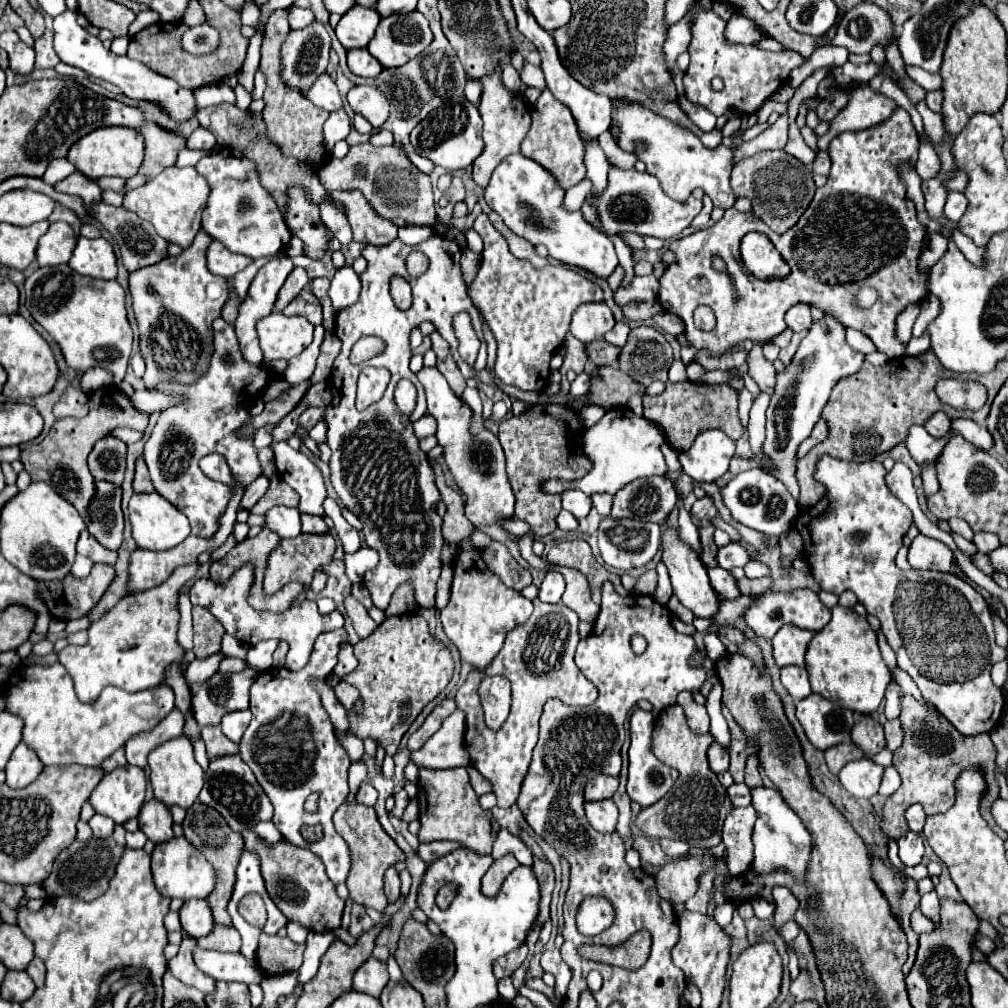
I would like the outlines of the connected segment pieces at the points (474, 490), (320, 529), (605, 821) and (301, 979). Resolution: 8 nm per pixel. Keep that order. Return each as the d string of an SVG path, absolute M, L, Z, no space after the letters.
M424 368L418 376L422 378L426 388L428 412L438 422L436 438L440 446L444 446L448 468L452 470L458 486L466 496L468 520L474 526L492 526L500 524L502 520L514 518L514 492L504 470L504 452L498 438L488 430L480 432L476 438L470 436L472 410L464 402L448 402L448 382L436 368Z
M302 514L302 532L306 532L306 534L328 534L330 528L326 526L326 522L322 518Z
M600 800L600 802L586 802L586 816L588 822L598 832L614 832L618 822L618 808L614 800Z
M310 932L308 940L306 940L306 952L304 952L304 964L298 970L298 986L306 984L310 978L314 978L320 958L322 954L328 950L328 946L334 942L334 934L332 932Z

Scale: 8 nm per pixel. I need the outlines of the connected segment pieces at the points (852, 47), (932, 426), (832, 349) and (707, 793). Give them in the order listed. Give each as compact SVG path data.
M862 2L842 18L832 46L846 46L854 54L866 54L874 44L886 44L892 36L894 24L886 10L874 6L874 2Z
M936 412L936 414L928 420L926 430L928 430L928 434L934 436L934 438L944 438L944 436L948 434L948 430L950 430L950 422L952 422L952 420L950 420L944 412Z
M826 316L820 322L814 322L808 336L800 342L792 364L778 374L776 392L766 410L766 438L762 444L762 454L768 456L774 468L764 470L776 476L790 490L794 498L798 498L798 480L796 480L796 452L798 446L810 436L814 424L820 420L820 414L830 398L832 388L840 378L846 378L860 370L864 362L864 354L858 354L846 344L844 338L846 328L840 326L834 318Z
M668 706L666 710L662 710L652 734L652 752L666 766L676 768L680 776L658 804L642 808L642 812L638 814L636 824L644 834L654 838L666 836L684 840L694 848L712 848L722 842L722 824L732 810L732 802L726 794L726 788L718 782L716 774L706 762L706 750L710 744L710 734L698 736L688 728L684 710L680 706Z

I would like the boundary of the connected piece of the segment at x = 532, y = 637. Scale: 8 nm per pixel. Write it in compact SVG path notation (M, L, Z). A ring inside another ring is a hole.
M538 598L532 602L532 616L522 626L516 626L508 632L506 642L498 656L494 656L492 664L484 670L472 670L456 694L456 698L462 698L458 708L466 714L464 742L470 752L472 766L492 782L500 808L510 808L518 800L520 786L538 740L538 720L548 696L562 700L566 706L590 706L598 698L598 690L580 674L574 664L574 650L580 642L578 614L564 604L544 604ZM495 675L506 676L510 681L512 704L506 722L498 730L490 730L484 722L478 686L485 676Z

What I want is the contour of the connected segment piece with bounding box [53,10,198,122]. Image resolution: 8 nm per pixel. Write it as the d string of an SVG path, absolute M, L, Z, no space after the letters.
M66 10L64 14L55 17L53 29L54 50L56 54L60 56L60 60L62 60L64 64L76 66L76 68L88 72L88 74L94 76L94 78L106 80L106 82L110 82L110 84L122 88L122 92L124 92L128 98L144 100L144 102L156 104L158 108L162 108L162 110L164 110L170 118L174 118L176 122L184 122L184 120L196 118L198 106L196 106L196 100L194 100L194 92L192 92L192 90L186 90L186 88L178 86L174 80L156 74L154 70L150 70L148 66L144 66L144 64L138 62L138 60L130 60L128 56L116 56L114 52L106 50L106 48L102 46L100 38L92 36L92 34L86 32L82 26L78 26L78 22L76 22L76 12Z

